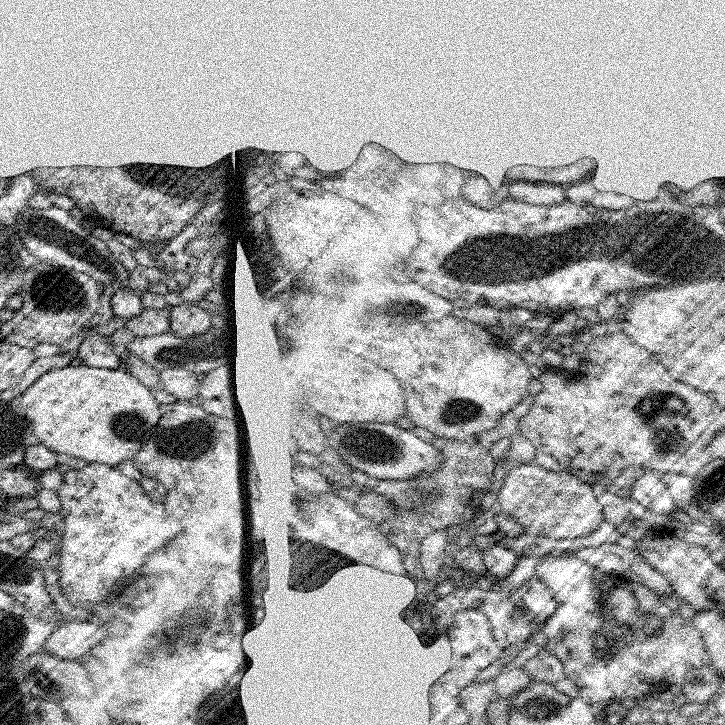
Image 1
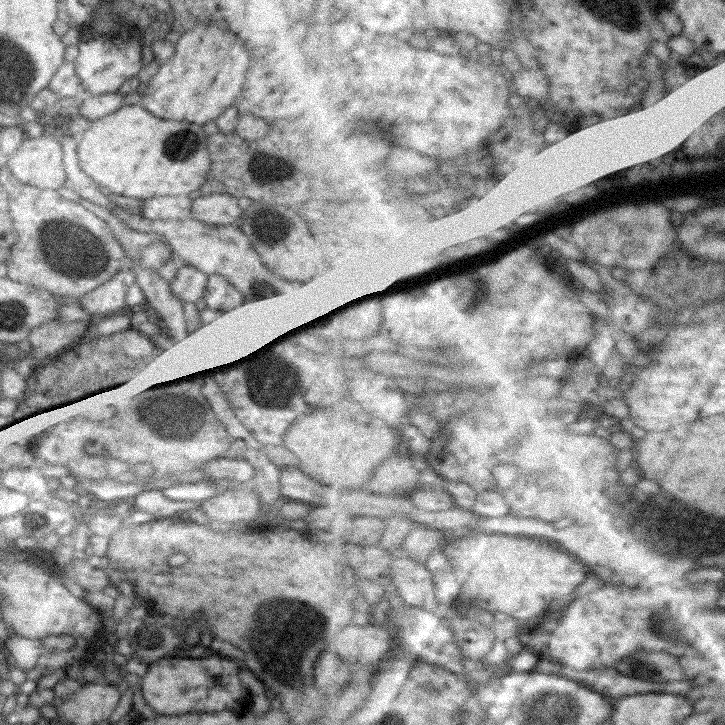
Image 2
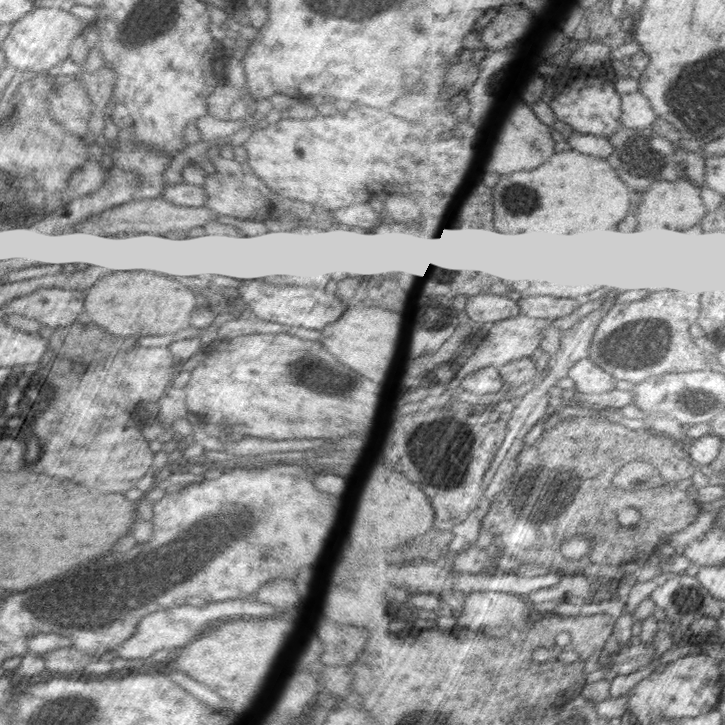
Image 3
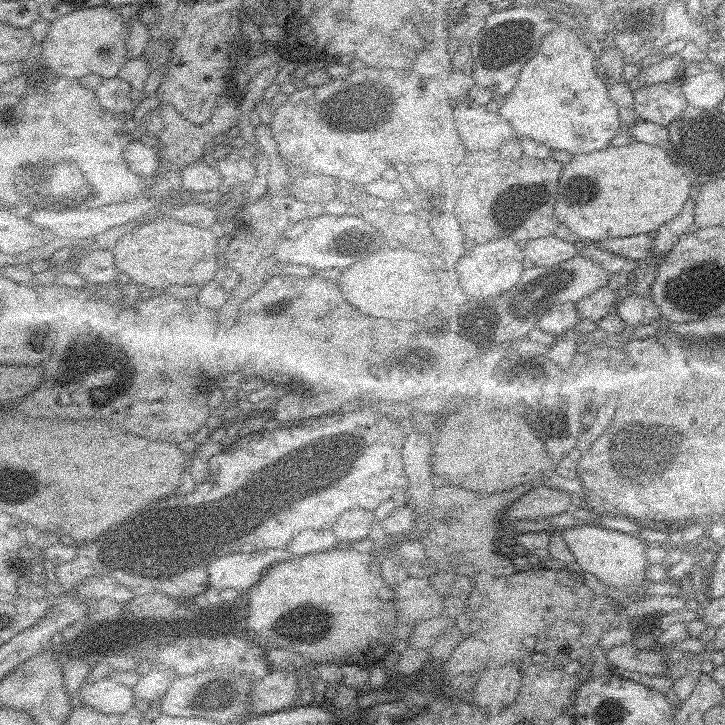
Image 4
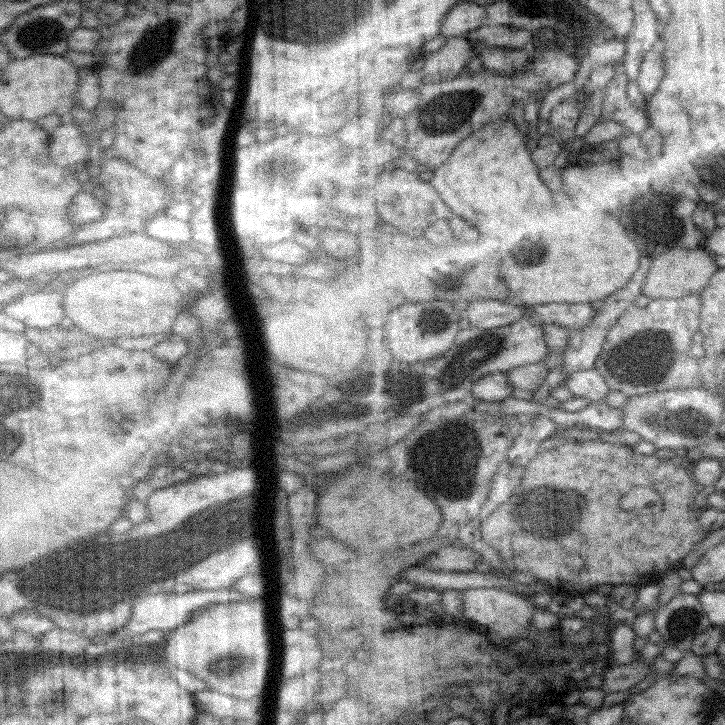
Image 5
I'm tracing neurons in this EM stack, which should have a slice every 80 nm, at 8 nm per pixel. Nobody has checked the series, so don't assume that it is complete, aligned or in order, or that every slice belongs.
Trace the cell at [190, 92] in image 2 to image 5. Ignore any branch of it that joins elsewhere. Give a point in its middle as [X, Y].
[492, 180]

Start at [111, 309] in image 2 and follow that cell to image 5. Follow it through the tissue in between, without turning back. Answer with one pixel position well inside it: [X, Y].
[591, 385]

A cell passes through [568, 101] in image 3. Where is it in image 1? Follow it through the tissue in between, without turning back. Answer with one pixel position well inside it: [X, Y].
[19, 482]

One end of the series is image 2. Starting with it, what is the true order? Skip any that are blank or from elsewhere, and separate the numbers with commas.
2, 3, 5, 4, 1

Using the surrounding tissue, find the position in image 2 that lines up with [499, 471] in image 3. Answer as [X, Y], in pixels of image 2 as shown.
[217, 396]

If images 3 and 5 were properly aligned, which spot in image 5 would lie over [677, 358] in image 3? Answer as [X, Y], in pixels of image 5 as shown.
[682, 372]

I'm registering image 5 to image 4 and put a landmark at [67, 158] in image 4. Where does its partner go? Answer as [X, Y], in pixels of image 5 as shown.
[18, 200]

